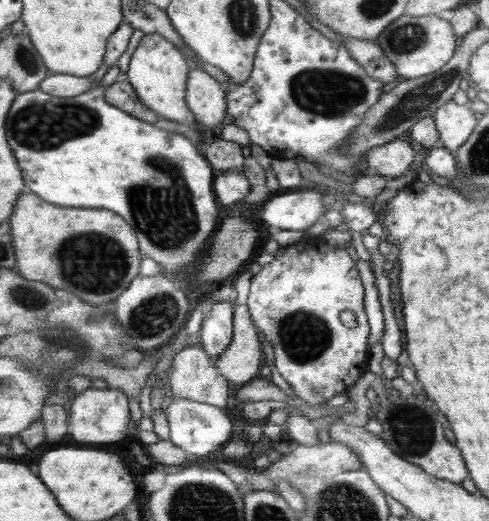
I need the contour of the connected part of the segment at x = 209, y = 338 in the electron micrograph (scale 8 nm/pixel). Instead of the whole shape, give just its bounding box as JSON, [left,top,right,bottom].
[199,300,234,360]

